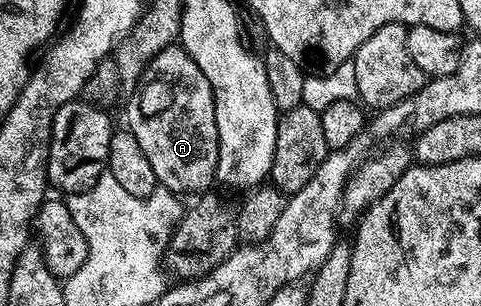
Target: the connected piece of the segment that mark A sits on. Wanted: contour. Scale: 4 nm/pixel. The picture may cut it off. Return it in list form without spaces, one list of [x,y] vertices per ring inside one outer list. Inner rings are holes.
[[[180,45],[168,46],[151,64],[145,67],[145,75],[141,77],[139,95],[141,106],[133,106],[129,110],[127,129],[139,140],[139,148],[151,160],[151,168],[155,168],[158,183],[166,191],[178,190],[181,194],[205,192],[209,185],[214,185],[217,172],[217,125],[215,124],[215,100],[213,89],[203,76],[199,64],[191,60],[187,51]]]

